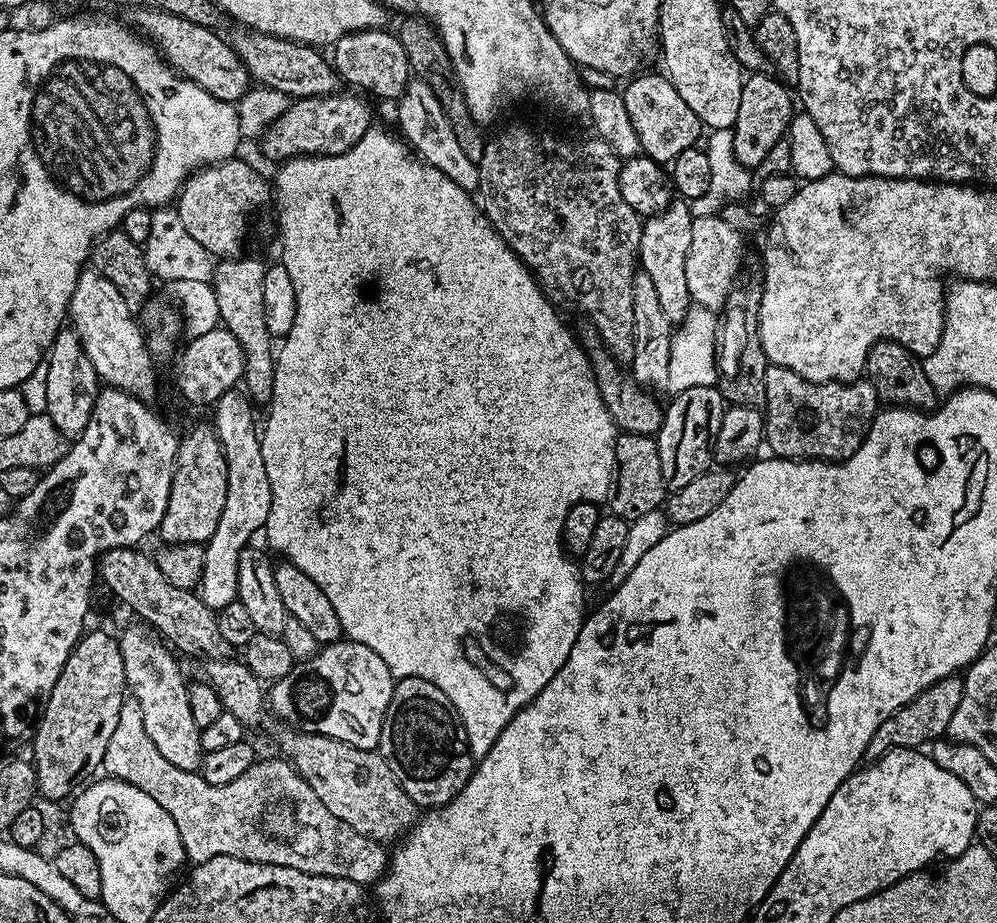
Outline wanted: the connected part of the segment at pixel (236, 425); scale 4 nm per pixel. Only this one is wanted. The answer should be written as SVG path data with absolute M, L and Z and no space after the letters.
M240 390L222 394L222 398L218 398L211 409L210 423L216 430L216 437L226 458L226 506L222 506L222 518L218 518L218 527L214 534L204 544L198 595L200 601L213 610L236 599L238 558L242 550L253 543L252 535L267 525L270 514L270 478L266 478L266 462L262 462L258 420L256 424L256 416L252 411L252 401Z

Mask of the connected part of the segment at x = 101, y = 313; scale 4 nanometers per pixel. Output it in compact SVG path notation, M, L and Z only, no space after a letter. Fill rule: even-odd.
M95 270L81 272L68 303L68 316L97 377L109 388L129 392L145 402L151 401L156 392L154 358L148 353L139 319L126 306L114 282Z

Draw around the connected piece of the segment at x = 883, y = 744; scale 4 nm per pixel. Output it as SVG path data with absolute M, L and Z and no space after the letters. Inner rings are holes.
M953 674L934 682L922 694L918 694L906 706L902 706L878 730L874 730L874 738L870 738L870 746L866 746L864 760L871 762L882 758L892 748L923 749L945 735L950 726L950 718L954 718L954 710L958 710L958 702L962 702L964 689L963 675Z

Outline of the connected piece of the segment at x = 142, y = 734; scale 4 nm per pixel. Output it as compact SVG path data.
M128 698L118 714L118 726L114 726L114 735L106 746L102 768L109 777L129 783L150 794L151 798L170 814L181 834L186 857L193 865L206 862L215 856L233 856L259 864L302 870L306 874L337 876L365 886L375 885L388 871L390 856L387 851L384 853L385 845L381 841L358 834L358 830L350 830L346 822L334 818L334 814L330 814L330 810L326 810L326 806L318 802L318 794L314 794L314 790L292 764L284 758L277 759L257 759L256 763L250 766L250 770L234 778L234 782L226 782L226 786L214 786L206 782L206 778L202 778L199 772L179 769L163 754L158 754L158 746L154 746L150 734L146 734L146 722L142 722L142 710L138 702Z

